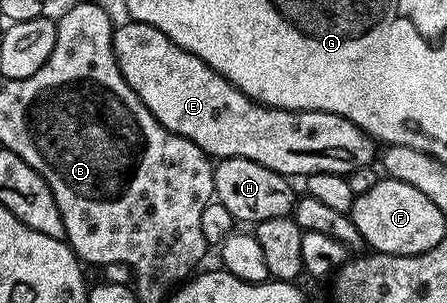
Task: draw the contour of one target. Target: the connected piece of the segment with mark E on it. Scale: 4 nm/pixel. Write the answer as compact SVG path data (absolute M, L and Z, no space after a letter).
M127 21L112 33L112 48L126 77L126 85L138 93L142 105L166 129L175 135L186 137L198 145L204 154L217 160L242 157L246 161L258 161L266 169L274 169L279 175L307 177L314 173L338 173L347 177L354 169L371 167L378 159L378 143L368 132L354 125L341 115L325 111L287 111L281 107L265 107L254 103L246 93L242 93L230 81L226 81L210 65L206 65L196 55L182 49L166 33L145 23Z

